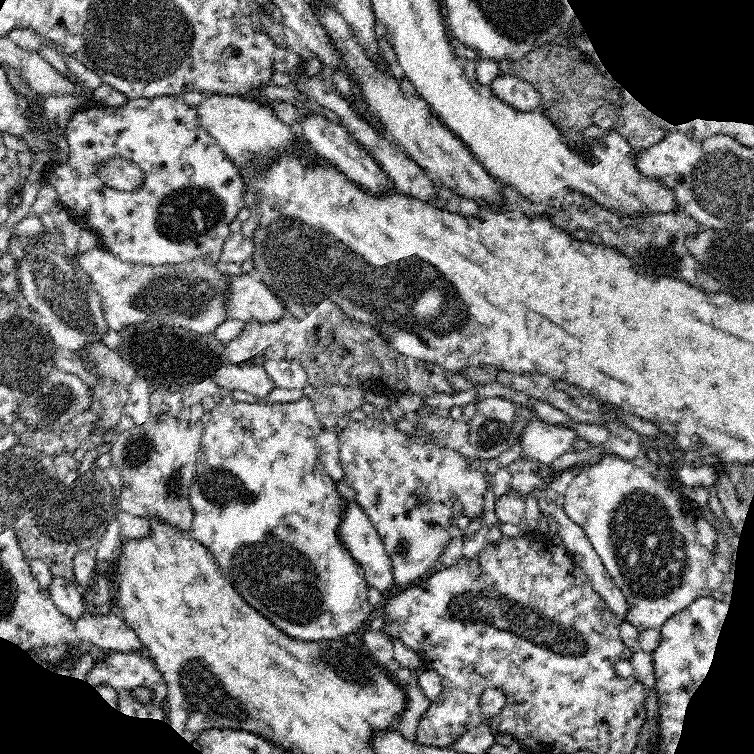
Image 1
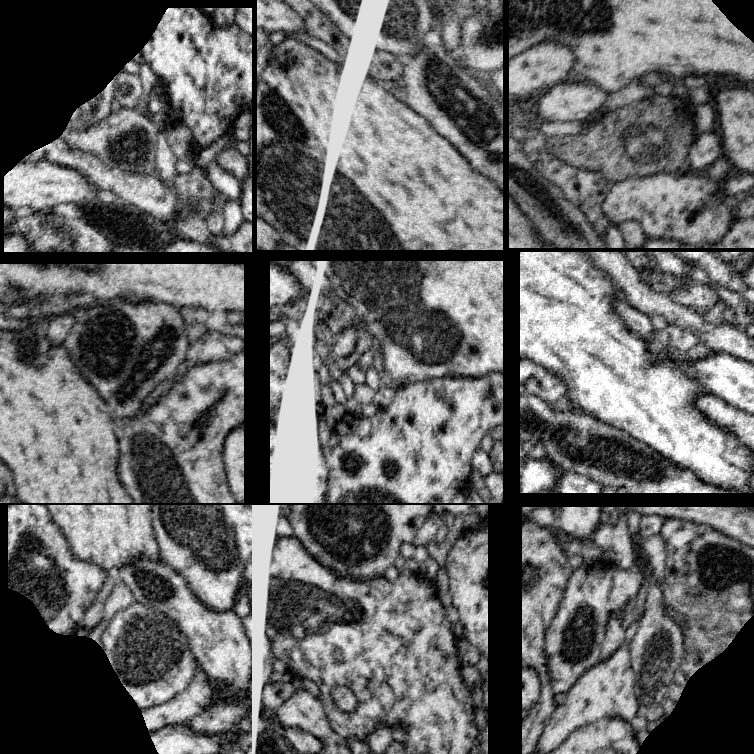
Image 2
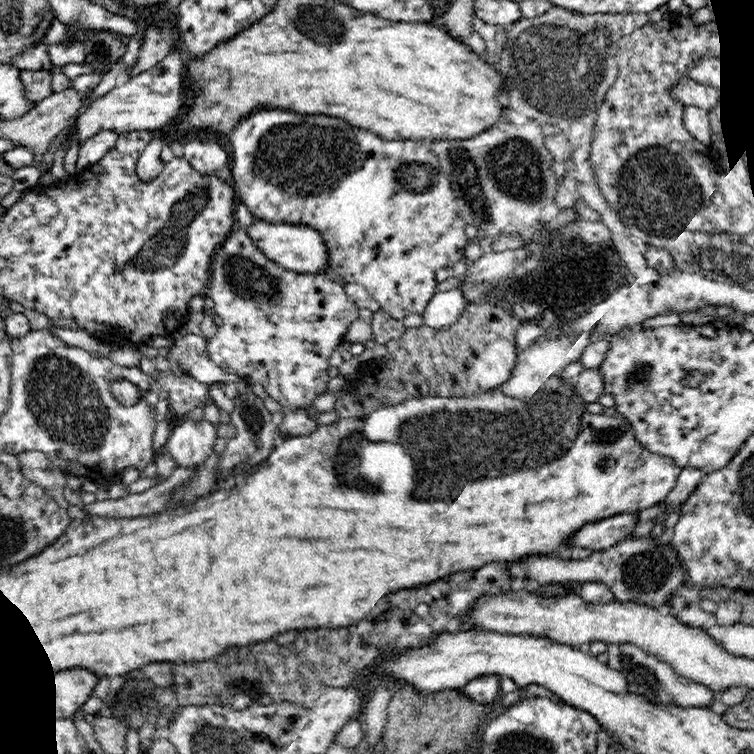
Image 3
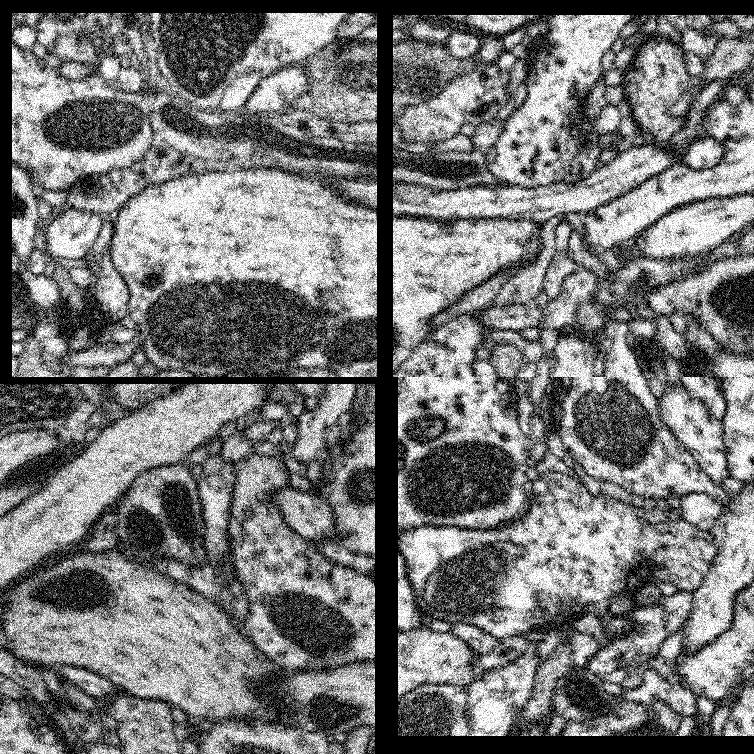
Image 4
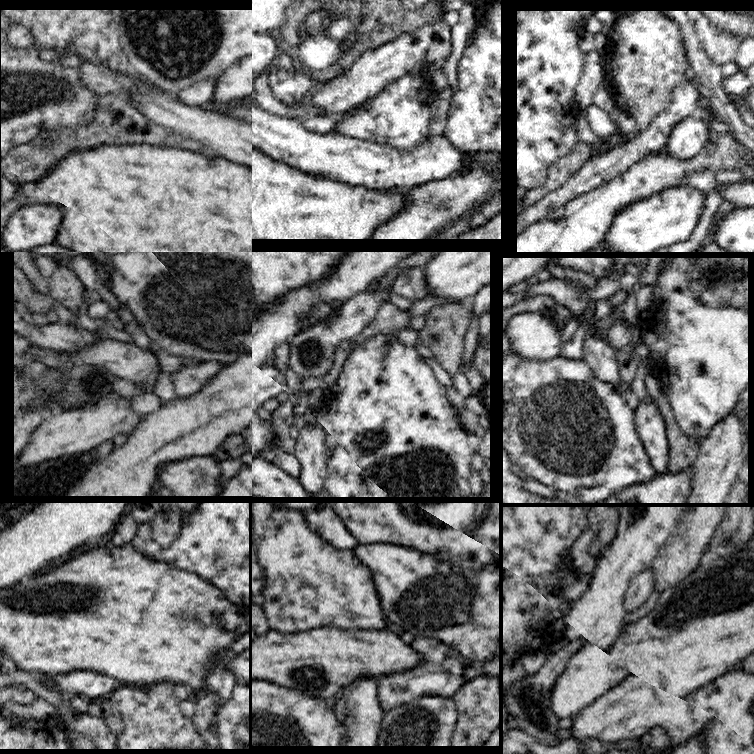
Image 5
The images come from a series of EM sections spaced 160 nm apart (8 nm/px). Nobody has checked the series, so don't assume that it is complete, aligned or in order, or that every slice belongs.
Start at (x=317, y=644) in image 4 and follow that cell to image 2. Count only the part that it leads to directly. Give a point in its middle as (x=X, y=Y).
(x=172, y=471)

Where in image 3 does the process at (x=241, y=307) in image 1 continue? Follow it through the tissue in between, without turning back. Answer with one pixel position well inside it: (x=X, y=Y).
(x=535, y=369)

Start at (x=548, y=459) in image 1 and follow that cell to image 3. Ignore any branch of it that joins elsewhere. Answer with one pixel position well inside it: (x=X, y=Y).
(x=188, y=445)

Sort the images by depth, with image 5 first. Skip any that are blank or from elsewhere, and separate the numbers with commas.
5, 4, 2, 3, 1

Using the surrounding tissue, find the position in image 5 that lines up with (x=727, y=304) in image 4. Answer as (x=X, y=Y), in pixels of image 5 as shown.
(x=700, y=284)

